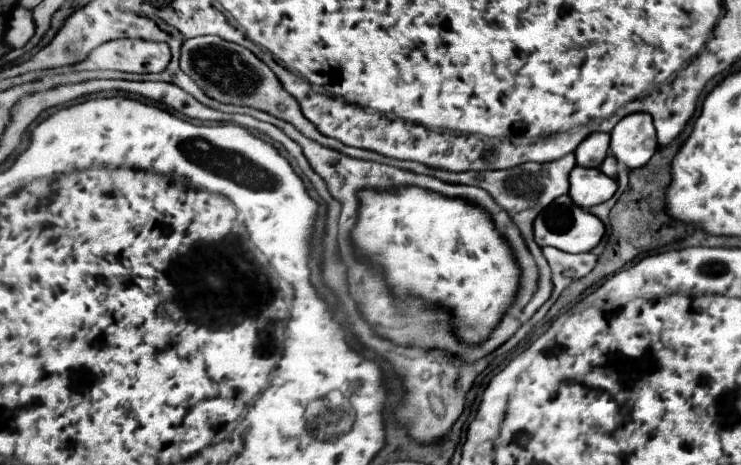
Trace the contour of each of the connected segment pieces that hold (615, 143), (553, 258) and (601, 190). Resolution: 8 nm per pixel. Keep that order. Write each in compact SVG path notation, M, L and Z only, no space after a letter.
M632 113L612 131L610 151L628 169L644 167L656 149L656 129L648 113Z
M542 247L542 255L544 255L544 259L548 261L548 265L550 265L550 269L552 269L552 283L554 283L552 295L550 295L550 299L544 303L544 307L514 333L514 337L524 337L524 335L532 329L532 325L534 325L536 321L540 321L542 315L550 309L550 305L558 299L558 295L562 293L562 289L566 289L572 281L582 279L584 275L588 275L588 273L594 269L596 259L598 259L598 257L592 255L592 253L572 255L572 253L558 251L558 249L554 249L554 247Z
M574 167L570 171L570 199L574 205L582 209L590 209L592 205L608 201L616 191L616 181L602 175L598 169Z

